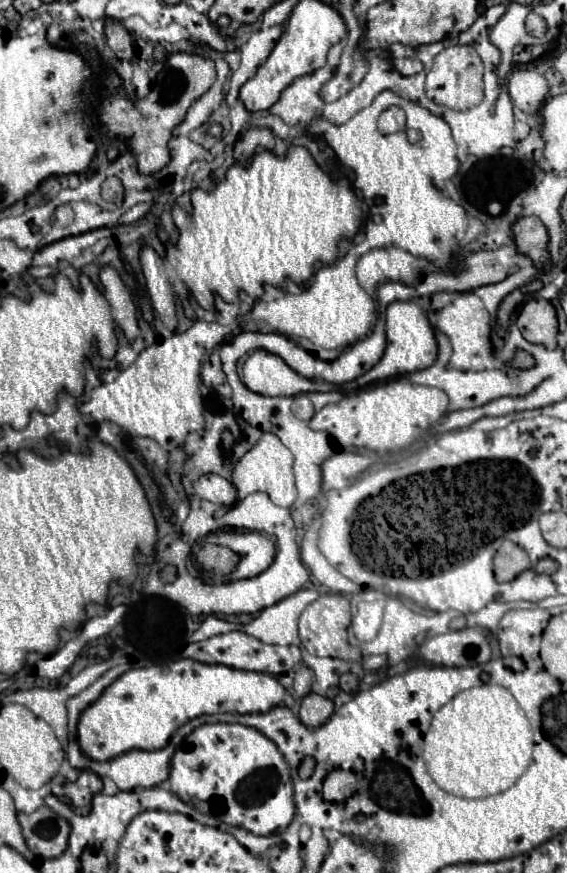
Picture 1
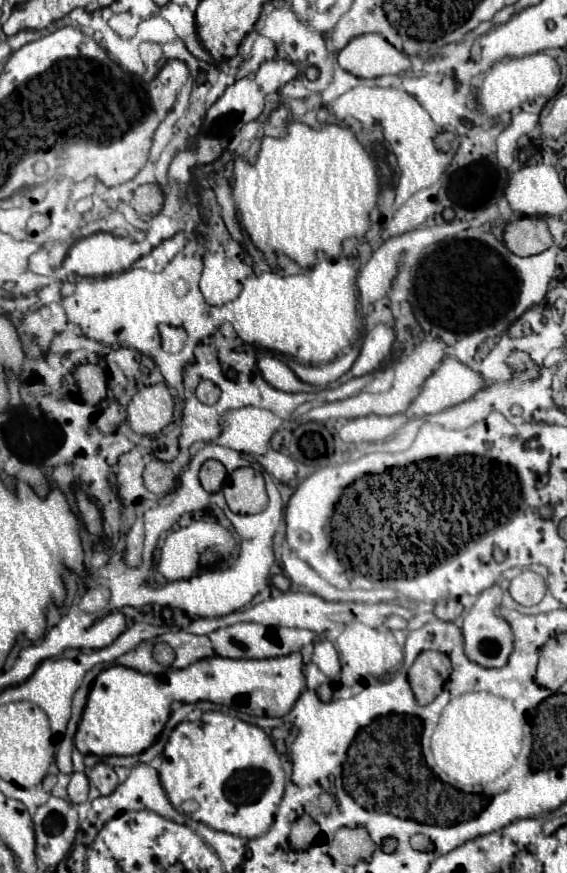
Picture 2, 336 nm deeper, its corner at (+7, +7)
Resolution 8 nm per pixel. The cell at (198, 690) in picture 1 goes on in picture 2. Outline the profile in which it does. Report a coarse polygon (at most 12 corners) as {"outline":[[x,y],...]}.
{"outline":[[300,654],[214,656],[160,676],[126,666],[92,684],[74,744],[134,756],[176,700],[284,716]]}

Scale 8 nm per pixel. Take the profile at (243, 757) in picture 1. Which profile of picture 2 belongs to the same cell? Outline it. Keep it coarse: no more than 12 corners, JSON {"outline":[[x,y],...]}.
{"outline":[[204,712],[158,770],[176,810],[268,832],[284,770],[262,728]]}

